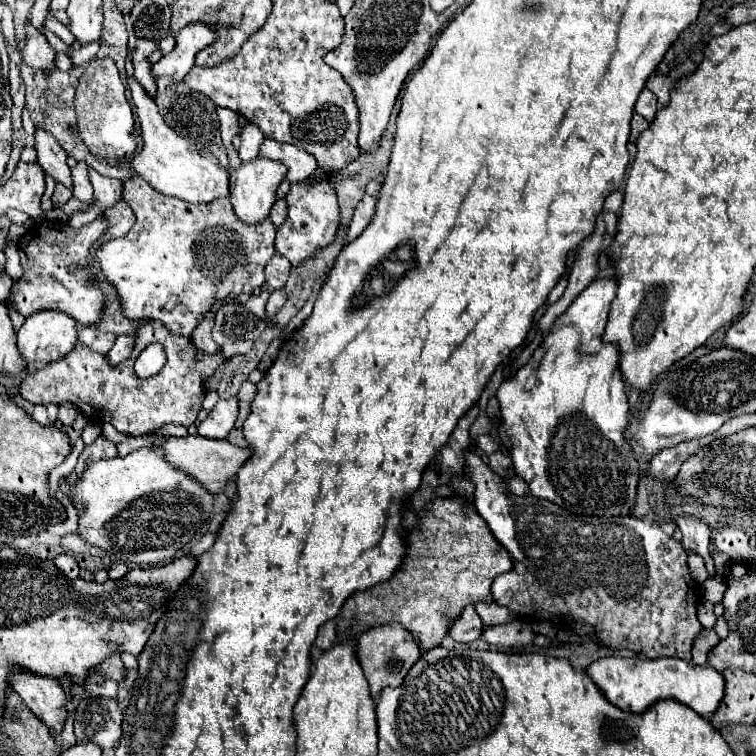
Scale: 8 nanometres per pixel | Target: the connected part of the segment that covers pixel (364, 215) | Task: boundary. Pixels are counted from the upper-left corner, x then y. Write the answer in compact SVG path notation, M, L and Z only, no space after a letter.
M363 196L363 200L357 204L355 212L353 212L353 218L351 218L351 224L349 224L349 230L347 230L347 242L359 238L359 234L367 228L367 224L371 222L375 214L375 198L373 196Z

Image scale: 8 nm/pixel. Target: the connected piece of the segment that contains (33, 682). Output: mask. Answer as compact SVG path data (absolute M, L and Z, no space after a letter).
M17 666L9 674L9 684L39 720L43 720L53 732L61 734L69 712L63 710L65 692L55 678L25 672Z

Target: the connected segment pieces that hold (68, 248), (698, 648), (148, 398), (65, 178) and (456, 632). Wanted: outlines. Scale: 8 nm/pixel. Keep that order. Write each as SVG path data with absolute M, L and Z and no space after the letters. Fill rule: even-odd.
M101 218L81 226L79 230L53 220L43 220L29 228L27 234L19 240L23 276L13 284L7 306L25 318L41 310L57 310L73 316L73 320L81 326L95 324L105 306L105 296L93 282L93 260L89 256L89 248L105 228L107 222Z
M701 630L701 636L693 642L693 664L707 664L707 652L717 646L717 634L713 630Z
M140 319L137 322L137 340L131 356L117 366L111 366L106 357L89 350L77 342L75 348L61 360L41 366L35 374L27 376L21 384L21 396L31 404L75 404L89 422L113 424L119 432L139 436L147 434L163 424L191 426L197 420L201 402L205 398L205 380L215 374L215 368L223 362L221 352L205 354L197 350L191 338L173 336L158 320ZM149 342L163 344L167 352L167 364L163 370L143 382L133 370L135 358Z
M37 130L37 146L35 146L35 150L37 150L37 162L41 164L41 168L49 176L53 176L55 182L61 182L67 188L73 188L71 168L67 166L67 154L57 144L57 140L53 140L53 136Z
M467 606L457 618L457 622L451 626L449 636L455 642L473 642L481 636L481 632L483 632L483 624L475 612L475 606Z

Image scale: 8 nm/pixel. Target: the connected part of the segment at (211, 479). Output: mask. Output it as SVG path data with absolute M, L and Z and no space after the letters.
M171 436L167 438L165 444L157 446L163 452L163 458L169 466L185 472L187 476L191 476L193 480L197 480L203 488L207 488L207 492L219 492L223 490L227 478L235 480L237 470L241 468L241 464L251 456L249 448L239 448L229 444L227 440L209 440L209 438L201 438L201 436Z

